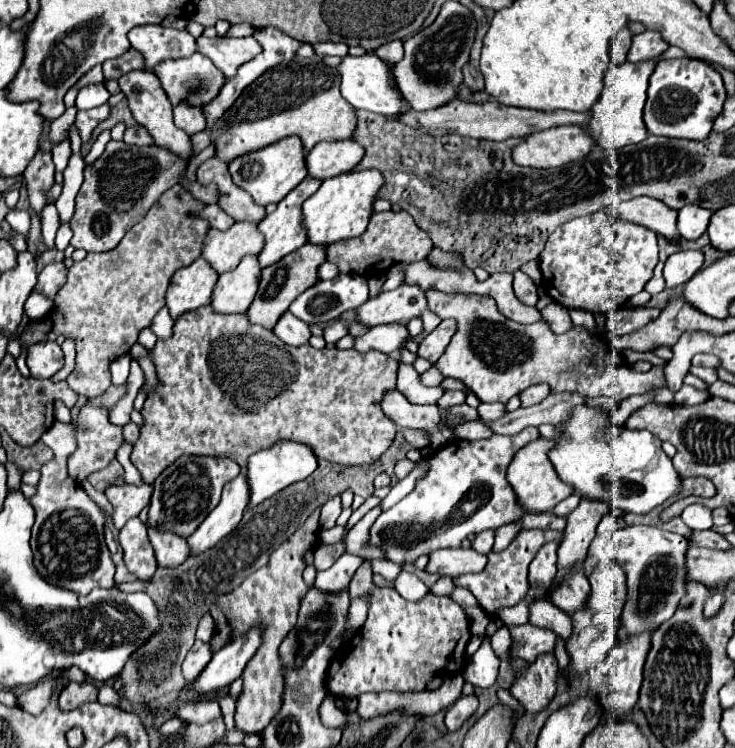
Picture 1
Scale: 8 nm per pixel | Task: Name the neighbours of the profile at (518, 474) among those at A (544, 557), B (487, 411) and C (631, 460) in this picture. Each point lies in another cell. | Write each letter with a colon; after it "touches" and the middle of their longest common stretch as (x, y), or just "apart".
A: apart
B: apart
C: touches (556, 471)

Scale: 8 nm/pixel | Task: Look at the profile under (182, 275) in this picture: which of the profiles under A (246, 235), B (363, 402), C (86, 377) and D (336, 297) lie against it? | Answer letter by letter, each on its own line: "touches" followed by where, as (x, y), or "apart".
A: touches (209, 263)
B: touches (192, 310)
C: touches (174, 273)
D: apart

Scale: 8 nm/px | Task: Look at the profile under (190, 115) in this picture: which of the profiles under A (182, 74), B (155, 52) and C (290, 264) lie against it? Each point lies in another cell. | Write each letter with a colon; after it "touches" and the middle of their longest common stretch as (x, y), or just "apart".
A: touches (187, 104)
B: apart
C: apart

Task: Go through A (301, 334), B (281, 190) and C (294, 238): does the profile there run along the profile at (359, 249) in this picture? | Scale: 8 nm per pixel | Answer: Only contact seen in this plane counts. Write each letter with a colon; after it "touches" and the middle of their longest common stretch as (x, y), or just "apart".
A: apart
B: apart
C: apart

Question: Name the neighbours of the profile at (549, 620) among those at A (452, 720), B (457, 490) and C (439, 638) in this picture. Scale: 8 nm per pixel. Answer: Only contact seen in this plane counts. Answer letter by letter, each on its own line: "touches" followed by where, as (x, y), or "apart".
A: apart
B: apart
C: apart

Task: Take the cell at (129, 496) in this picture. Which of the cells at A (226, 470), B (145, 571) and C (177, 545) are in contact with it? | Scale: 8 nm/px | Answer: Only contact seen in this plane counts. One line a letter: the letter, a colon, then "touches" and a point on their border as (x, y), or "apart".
A: touches (151, 494)
B: touches (129, 520)
C: touches (143, 508)

